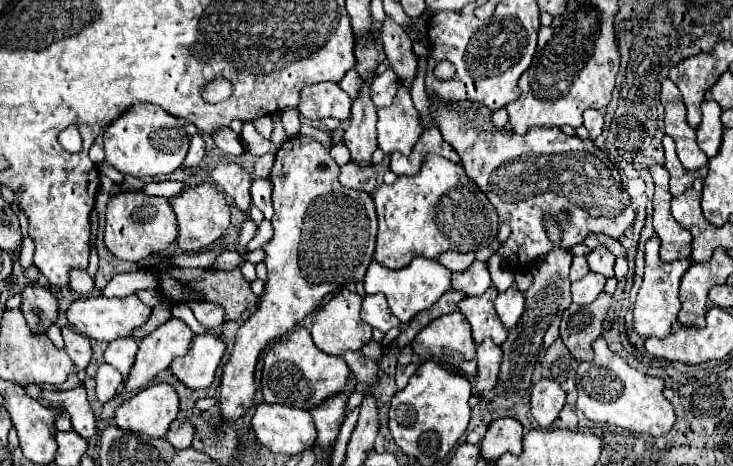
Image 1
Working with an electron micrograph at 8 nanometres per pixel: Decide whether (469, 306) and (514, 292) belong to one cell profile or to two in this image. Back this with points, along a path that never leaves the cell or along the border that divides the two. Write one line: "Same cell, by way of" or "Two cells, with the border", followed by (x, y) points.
Two cells, with the border (500, 293), (495, 298), (494, 307), (497, 311), (497, 314), (499, 315), (499, 318), (501, 319), (501, 322), (508, 329)

